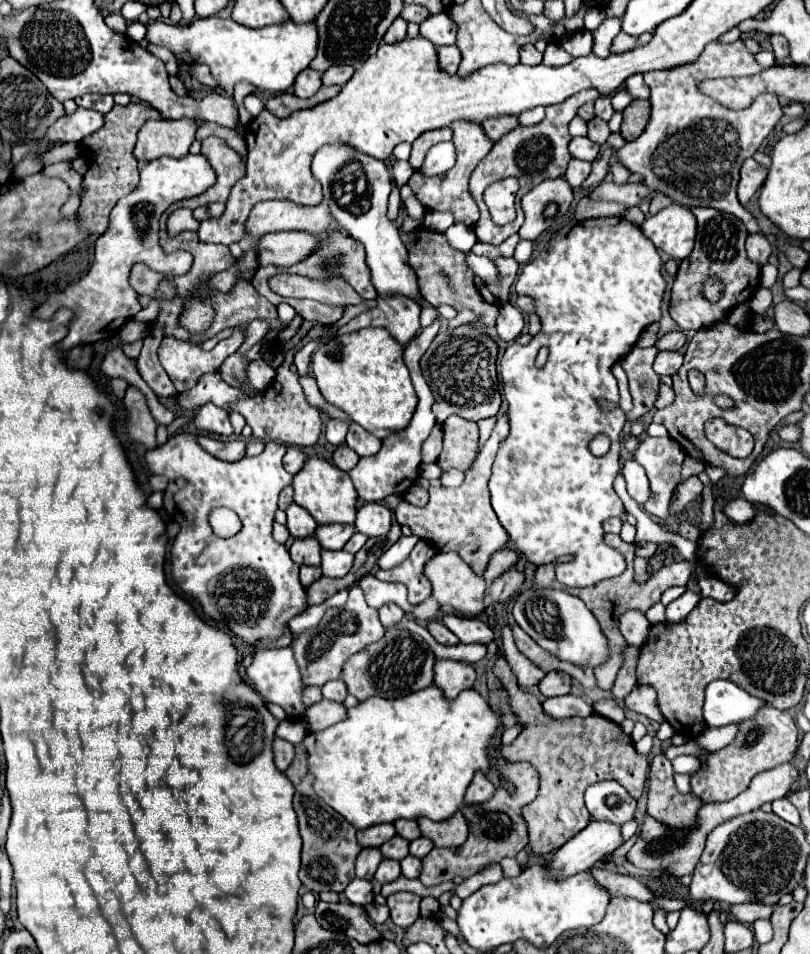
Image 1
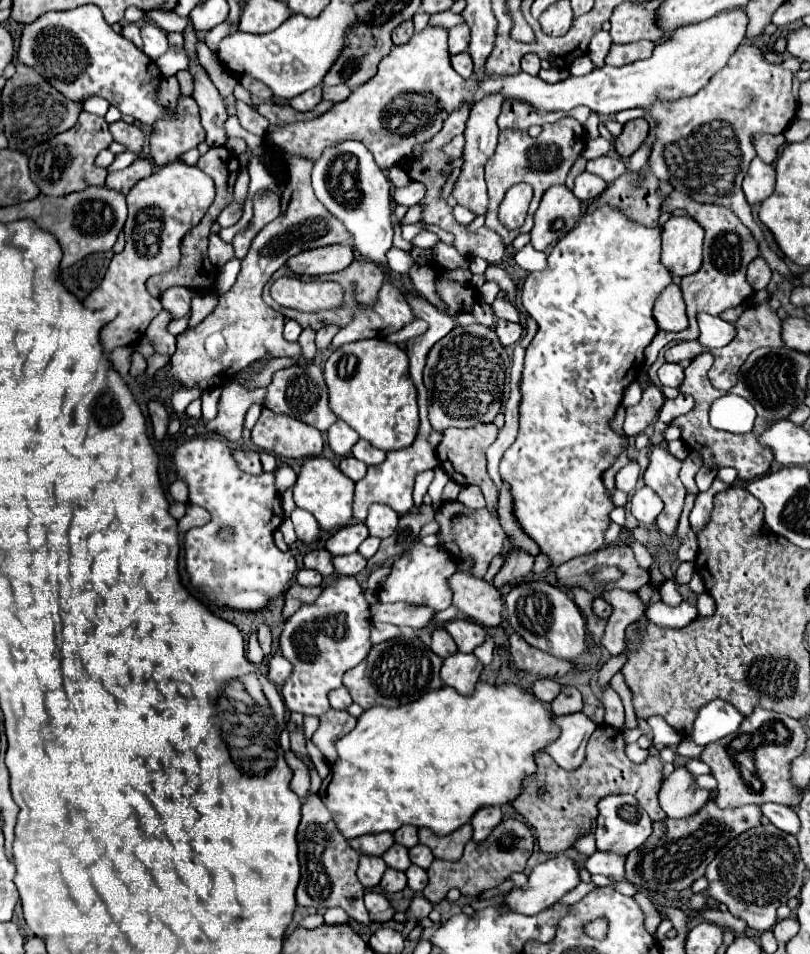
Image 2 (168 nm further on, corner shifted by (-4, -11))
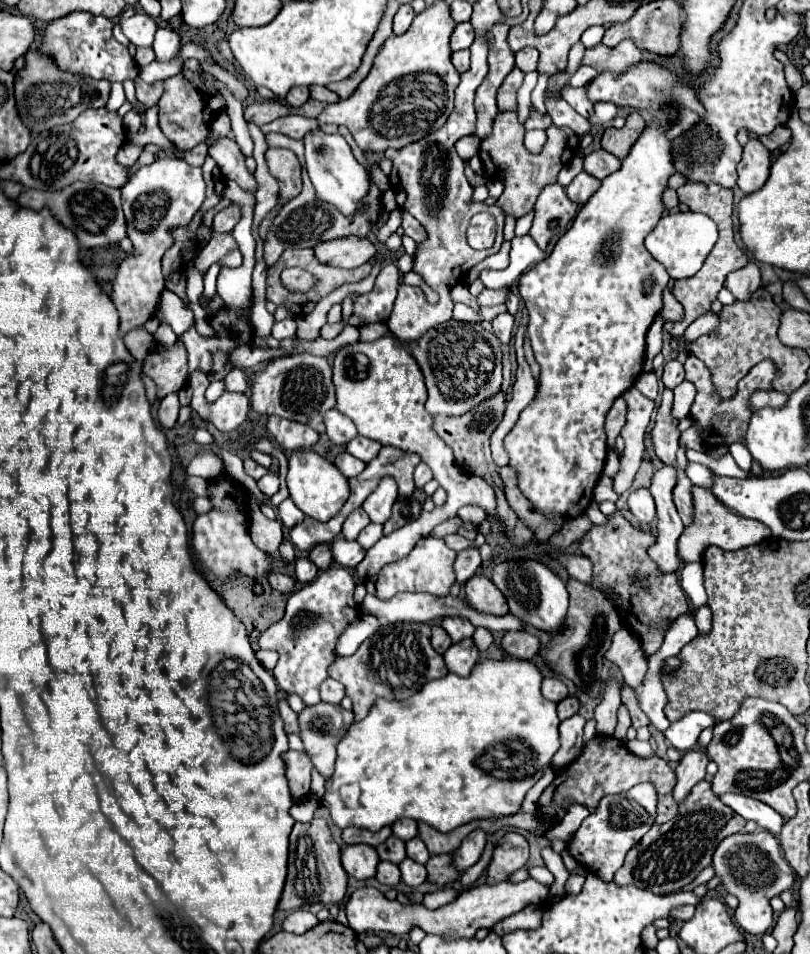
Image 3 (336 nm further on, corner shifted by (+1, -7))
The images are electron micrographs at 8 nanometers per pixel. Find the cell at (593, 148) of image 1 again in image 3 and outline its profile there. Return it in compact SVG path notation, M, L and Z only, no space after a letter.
M604 149L592 151L584 157L584 171L596 179L604 179L618 169L620 169L620 159L614 157L612 153L604 151Z

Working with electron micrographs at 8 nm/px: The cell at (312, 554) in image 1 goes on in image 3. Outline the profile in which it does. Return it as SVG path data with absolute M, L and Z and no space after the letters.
M322 543L322 545L316 545L312 551L310 551L310 561L314 561L318 565L318 569L328 569L332 565L332 551L330 551L330 545Z

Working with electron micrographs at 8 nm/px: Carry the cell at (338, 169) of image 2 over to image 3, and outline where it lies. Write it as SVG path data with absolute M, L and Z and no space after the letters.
M310 131L304 137L306 145L306 169L310 181L318 193L318 199L336 205L344 215L352 215L362 207L364 197L368 195L370 177L366 169L354 159L350 145L344 141L342 135L330 135L324 131Z

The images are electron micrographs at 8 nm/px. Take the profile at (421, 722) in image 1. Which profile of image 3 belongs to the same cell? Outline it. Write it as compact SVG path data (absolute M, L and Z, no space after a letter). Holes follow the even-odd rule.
M484 659L474 665L468 677L448 673L442 679L426 683L410 699L376 699L368 715L360 723L354 723L338 743L336 771L326 787L322 805L330 809L340 829L354 825L368 831L380 831L396 819L410 817L448 833L474 819L518 813L526 793L542 777L544 767L560 747L556 703L542 697L542 679L542 673L532 661ZM344 783L360 785L362 795L356 809L348 809L340 801L338 789Z

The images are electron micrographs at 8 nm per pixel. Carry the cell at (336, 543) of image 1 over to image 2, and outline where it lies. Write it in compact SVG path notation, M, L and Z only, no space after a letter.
M353 523L353 525L347 525L343 529L339 529L337 533L333 533L327 543L325 543L325 549L331 551L333 557L337 555L349 555L349 553L355 553L357 547L367 539L367 527L363 523Z

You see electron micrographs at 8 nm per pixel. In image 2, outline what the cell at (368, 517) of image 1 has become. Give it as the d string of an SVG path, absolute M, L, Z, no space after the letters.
M375 503L369 507L369 515L365 519L365 525L367 525L371 537L385 539L387 535L391 535L395 531L397 519L399 519L399 515L391 507Z

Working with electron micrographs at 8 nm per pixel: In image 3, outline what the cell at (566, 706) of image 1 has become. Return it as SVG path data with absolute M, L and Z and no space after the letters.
M574 715L560 723L560 749L552 757L552 763L560 765L560 767L572 763L576 751L582 747L584 725L586 725L586 721L582 715Z

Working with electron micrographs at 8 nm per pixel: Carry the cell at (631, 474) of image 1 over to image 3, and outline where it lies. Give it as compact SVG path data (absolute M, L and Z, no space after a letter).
M636 489L630 493L628 497L628 507L630 511L634 513L634 517L642 523L642 525L648 525L654 521L656 517L656 505L654 505L654 499L650 495L648 489Z

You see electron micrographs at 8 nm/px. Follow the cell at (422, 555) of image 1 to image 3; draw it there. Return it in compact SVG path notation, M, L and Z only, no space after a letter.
M422 537L416 547L412 549L410 555L406 555L400 561L384 565L378 575L374 577L374 589L370 589L378 599L388 601L400 591L422 591L430 595L448 595L452 583L456 581L454 575L454 561L456 561L456 551L446 547L444 539L436 537Z

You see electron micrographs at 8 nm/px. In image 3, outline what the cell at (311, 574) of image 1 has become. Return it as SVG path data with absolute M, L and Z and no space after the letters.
M296 559L296 579L300 583L310 583L312 579L316 579L316 575L318 575L318 567L314 567L310 559Z

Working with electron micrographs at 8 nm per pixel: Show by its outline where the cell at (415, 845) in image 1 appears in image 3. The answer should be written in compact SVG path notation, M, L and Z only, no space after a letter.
M414 837L414 839L406 841L406 851L408 851L408 857L410 857L410 859L414 859L414 861L418 861L418 863L422 863L422 865L430 859L430 853L428 853L428 849L426 849L426 845L422 843L420 837Z

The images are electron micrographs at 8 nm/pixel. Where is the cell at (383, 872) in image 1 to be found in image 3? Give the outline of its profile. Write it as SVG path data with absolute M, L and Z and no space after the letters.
M380 861L378 863L378 871L376 871L376 879L382 883L382 885L398 885L400 883L400 869L398 865L394 863L388 863L388 861Z

